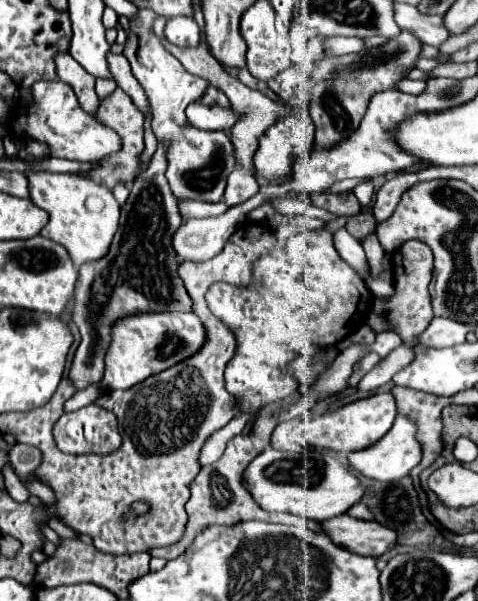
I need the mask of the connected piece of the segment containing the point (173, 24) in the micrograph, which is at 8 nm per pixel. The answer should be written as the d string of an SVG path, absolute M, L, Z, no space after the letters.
M186 16L170 18L166 22L164 34L166 34L168 42L172 42L172 44L176 44L180 48L200 46L202 44L202 30L194 22L194 18L186 18Z

